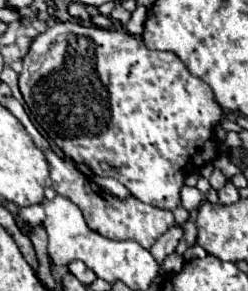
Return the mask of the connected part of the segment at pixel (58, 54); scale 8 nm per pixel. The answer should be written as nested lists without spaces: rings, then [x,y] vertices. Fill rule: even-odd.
[[[57,21],[45,33],[41,33],[41,35],[37,35],[33,39],[27,55],[23,57],[23,69],[19,73],[19,89],[21,89],[23,99],[25,99],[25,103],[27,103],[29,111],[31,111],[33,121],[43,127],[43,131],[47,133],[47,137],[67,157],[71,157],[75,163],[87,165],[95,175],[117,179],[119,183],[123,183],[131,191],[131,195],[135,199],[147,203],[147,205],[153,205],[153,207],[161,207],[161,209],[173,211],[181,203],[179,193],[181,193],[181,187],[185,185],[187,167],[191,167],[191,165],[203,167],[203,165],[211,163],[213,159],[217,159],[219,153],[221,153],[219,143],[217,143],[217,137],[215,137],[215,125],[223,119],[223,109],[213,99],[213,91],[209,89],[209,85],[205,85],[199,77],[193,77],[185,69],[185,63],[175,53],[147,49],[141,37],[129,35],[125,31],[113,31],[113,29],[107,31],[107,29],[99,29],[99,27],[83,27],[83,25],[75,23],[75,21],[67,21],[67,23]]]

